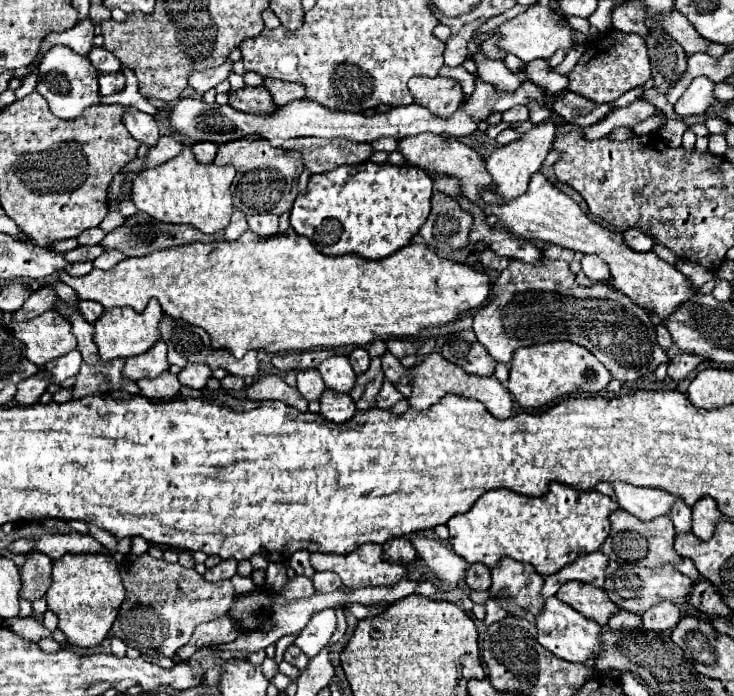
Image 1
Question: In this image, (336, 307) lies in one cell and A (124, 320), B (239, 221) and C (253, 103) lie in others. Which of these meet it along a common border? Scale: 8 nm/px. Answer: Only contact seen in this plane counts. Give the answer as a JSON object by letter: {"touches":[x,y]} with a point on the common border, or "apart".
{"A":{"touches":[140,311]},"B":{"touches":[237,238]},"C":"apart"}

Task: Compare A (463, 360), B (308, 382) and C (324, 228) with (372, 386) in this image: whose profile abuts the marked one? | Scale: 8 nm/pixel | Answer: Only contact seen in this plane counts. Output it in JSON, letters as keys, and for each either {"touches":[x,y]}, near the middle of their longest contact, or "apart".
{"A":"apart","B":"apart","C":"apart"}

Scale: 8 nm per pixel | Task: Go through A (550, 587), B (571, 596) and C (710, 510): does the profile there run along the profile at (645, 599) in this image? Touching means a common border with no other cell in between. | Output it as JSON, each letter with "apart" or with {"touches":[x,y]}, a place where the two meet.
{"A":{"touches":[604,573]},"B":{"touches":[609,598]},"C":"apart"}

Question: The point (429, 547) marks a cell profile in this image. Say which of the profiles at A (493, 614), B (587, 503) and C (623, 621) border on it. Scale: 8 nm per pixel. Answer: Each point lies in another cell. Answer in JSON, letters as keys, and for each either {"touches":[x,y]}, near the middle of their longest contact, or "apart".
{"A":"apart","B":{"touches":[456,553]},"C":"apart"}

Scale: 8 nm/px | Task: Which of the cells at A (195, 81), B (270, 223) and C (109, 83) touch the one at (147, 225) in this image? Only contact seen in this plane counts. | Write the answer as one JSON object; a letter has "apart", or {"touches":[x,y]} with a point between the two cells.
{"A":"apart","B":"apart","C":"apart"}

